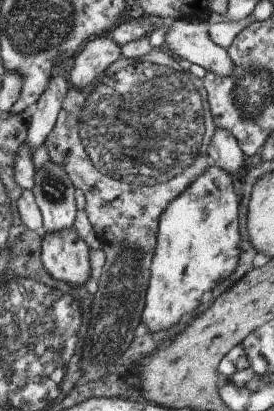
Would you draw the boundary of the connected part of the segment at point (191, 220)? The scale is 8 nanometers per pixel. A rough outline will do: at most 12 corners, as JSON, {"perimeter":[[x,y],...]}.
{"perimeter":[[212,166],[158,218],[142,310],[176,324],[238,260],[232,176]]}

